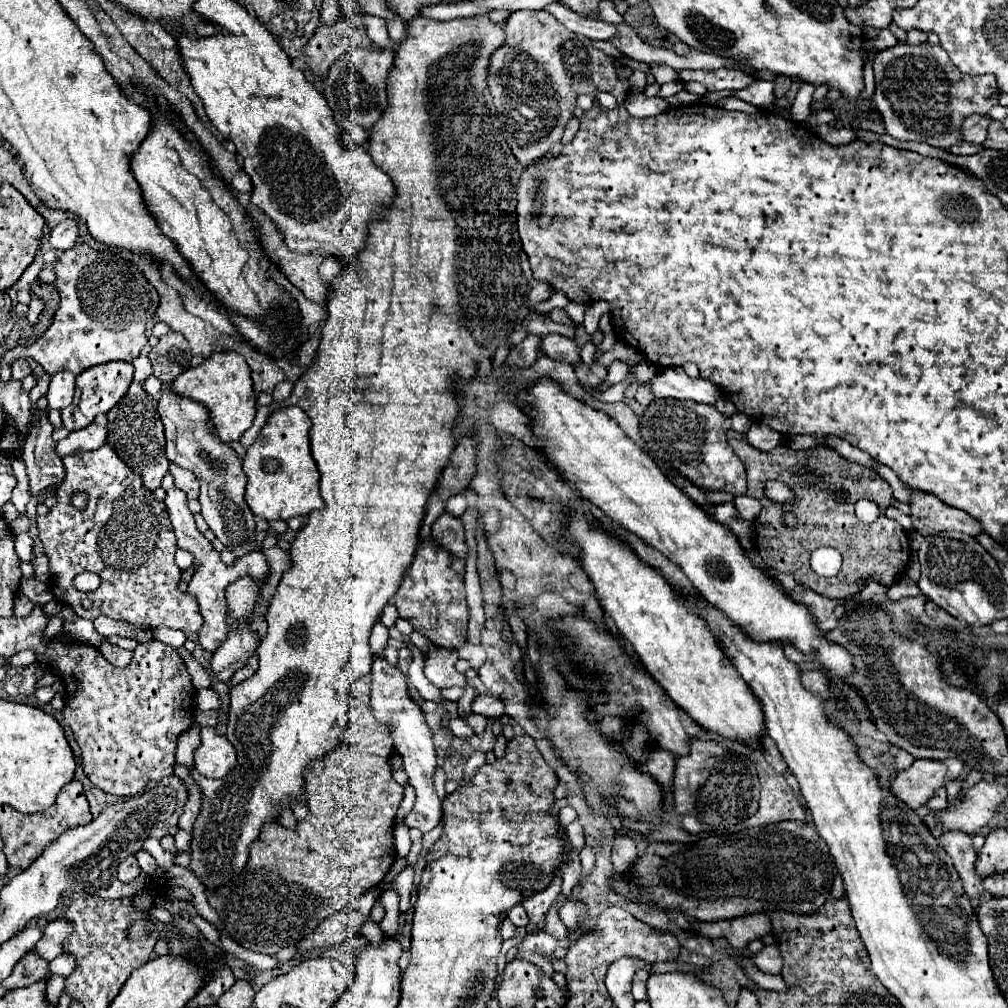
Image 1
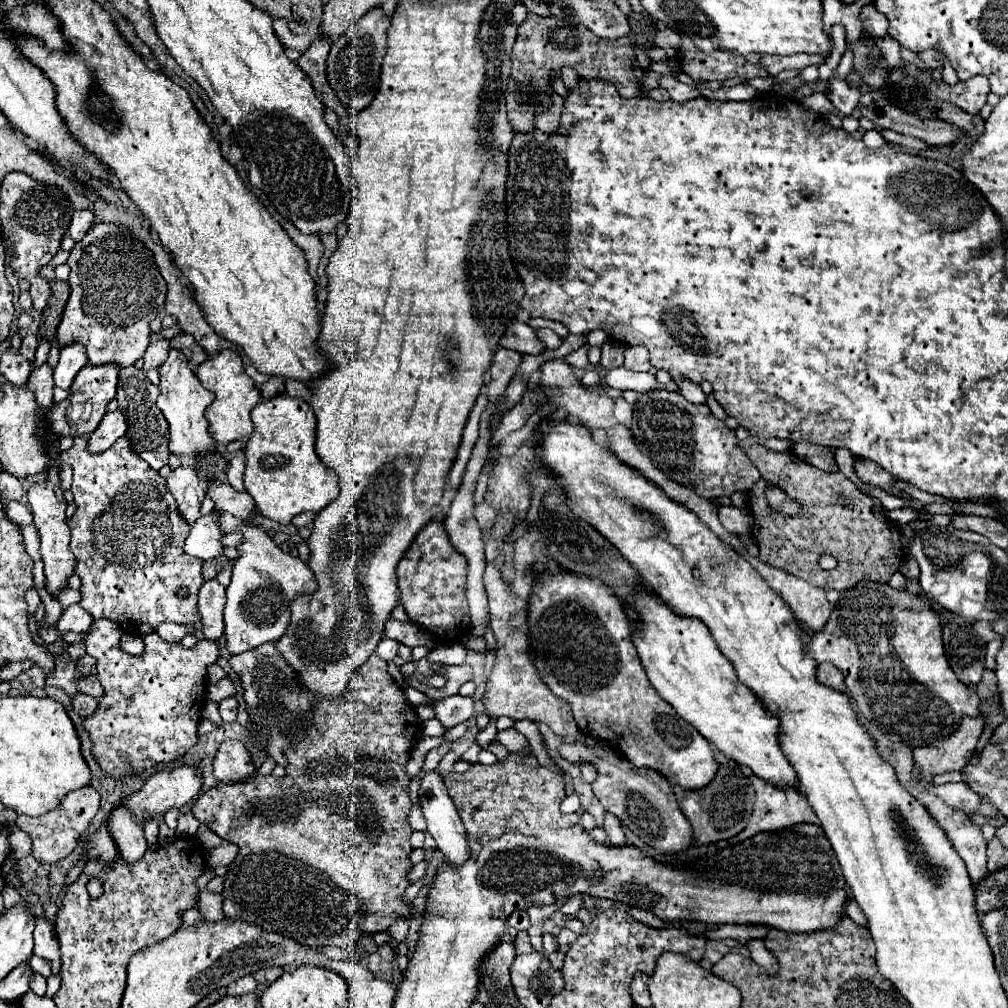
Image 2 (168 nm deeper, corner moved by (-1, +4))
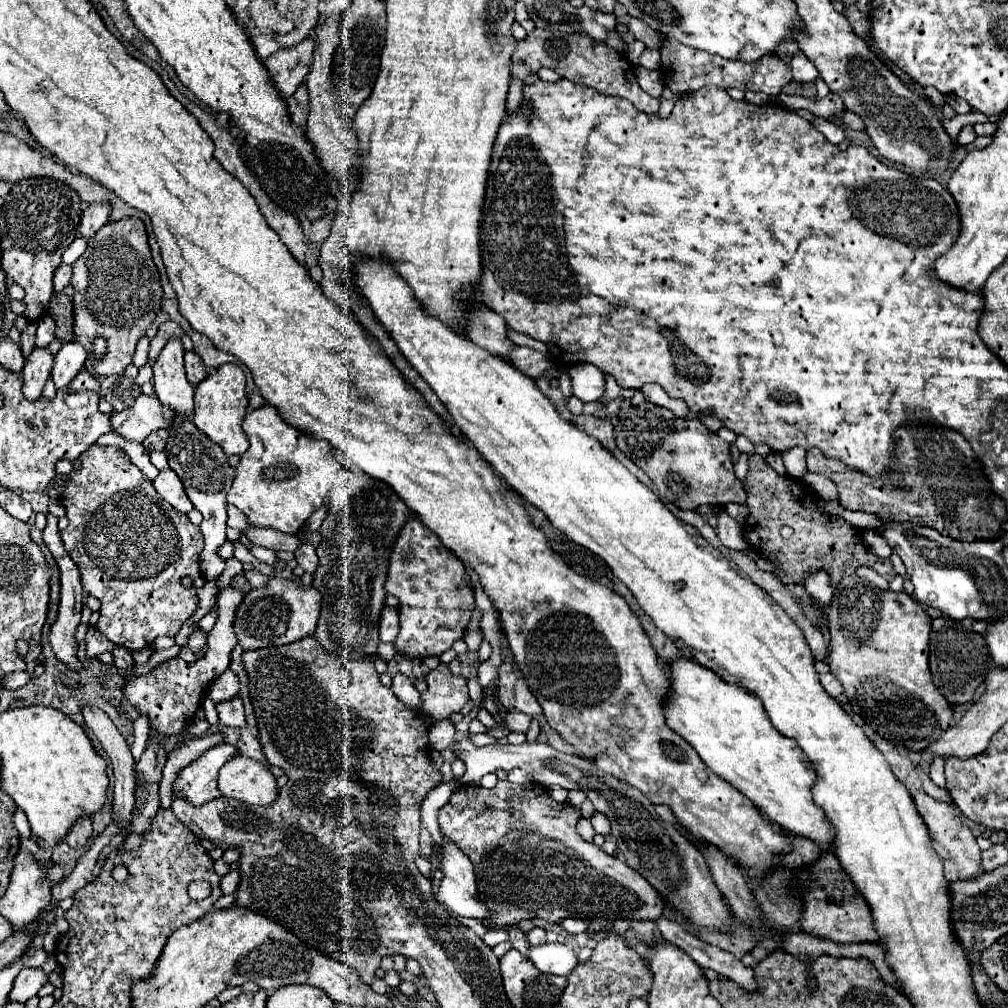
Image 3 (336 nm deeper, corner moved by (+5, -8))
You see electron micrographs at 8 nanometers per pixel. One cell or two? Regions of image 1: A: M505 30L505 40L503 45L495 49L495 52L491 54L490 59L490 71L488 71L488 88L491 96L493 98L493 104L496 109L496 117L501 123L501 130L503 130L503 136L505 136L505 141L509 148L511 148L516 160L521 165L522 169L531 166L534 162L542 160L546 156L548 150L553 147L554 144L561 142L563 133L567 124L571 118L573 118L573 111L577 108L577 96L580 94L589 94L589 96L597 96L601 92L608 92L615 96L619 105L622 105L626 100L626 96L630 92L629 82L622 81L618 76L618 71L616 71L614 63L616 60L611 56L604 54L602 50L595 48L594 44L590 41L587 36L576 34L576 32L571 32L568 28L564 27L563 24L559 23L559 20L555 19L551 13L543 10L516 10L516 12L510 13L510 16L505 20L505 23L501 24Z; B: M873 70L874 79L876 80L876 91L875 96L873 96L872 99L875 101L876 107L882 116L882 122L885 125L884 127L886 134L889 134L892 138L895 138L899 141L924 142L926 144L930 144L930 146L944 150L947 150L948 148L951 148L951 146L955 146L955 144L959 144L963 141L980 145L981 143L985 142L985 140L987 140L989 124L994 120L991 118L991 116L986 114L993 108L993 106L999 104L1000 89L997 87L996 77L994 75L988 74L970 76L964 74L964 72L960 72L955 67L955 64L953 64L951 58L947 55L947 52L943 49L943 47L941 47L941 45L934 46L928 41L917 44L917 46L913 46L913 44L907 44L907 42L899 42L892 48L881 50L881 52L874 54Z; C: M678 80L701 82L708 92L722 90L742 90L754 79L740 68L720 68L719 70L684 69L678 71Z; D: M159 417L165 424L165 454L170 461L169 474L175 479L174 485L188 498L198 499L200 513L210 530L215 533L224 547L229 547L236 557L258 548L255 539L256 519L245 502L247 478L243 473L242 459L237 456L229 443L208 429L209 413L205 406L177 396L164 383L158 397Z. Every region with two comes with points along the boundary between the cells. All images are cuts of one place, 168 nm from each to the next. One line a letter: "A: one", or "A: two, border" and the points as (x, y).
A: one
B: two, border (985, 115), (971, 113), (962, 122), (960, 137), (963, 140)
C: one
D: two, border (170, 462), (172, 461), (182, 467), (186, 467), (198, 479), (198, 498)

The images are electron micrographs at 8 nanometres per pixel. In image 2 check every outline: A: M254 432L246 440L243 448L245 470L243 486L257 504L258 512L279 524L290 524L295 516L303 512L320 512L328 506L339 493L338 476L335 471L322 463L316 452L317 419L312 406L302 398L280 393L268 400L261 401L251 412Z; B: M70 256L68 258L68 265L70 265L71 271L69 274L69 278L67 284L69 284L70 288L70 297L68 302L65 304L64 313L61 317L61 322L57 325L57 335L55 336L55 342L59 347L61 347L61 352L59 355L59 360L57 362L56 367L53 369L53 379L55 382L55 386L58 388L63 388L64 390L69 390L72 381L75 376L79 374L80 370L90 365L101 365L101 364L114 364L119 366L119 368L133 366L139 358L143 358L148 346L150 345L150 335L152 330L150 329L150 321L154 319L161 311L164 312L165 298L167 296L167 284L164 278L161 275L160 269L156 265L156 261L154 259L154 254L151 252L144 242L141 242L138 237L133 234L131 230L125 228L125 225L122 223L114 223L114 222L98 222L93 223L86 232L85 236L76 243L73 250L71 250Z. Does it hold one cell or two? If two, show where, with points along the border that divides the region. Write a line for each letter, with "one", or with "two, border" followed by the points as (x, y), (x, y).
A: one
B: two, border (61, 347), (72, 342), (81, 342), (84, 345), (87, 363)

